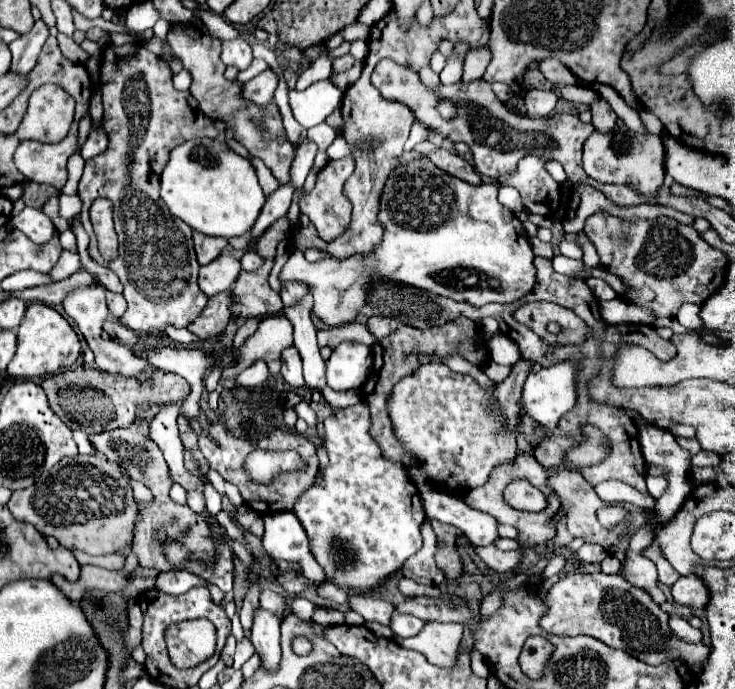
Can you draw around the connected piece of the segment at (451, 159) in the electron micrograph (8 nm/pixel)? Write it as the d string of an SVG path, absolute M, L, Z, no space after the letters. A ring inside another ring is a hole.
M440 148L440 150L430 152L430 154L426 154L426 156L428 156L428 160L432 160L438 168L442 168L444 172L448 172L448 174L452 174L452 176L468 182L468 184L480 184L480 182L482 182L480 176L478 176L478 172L474 170L474 166L472 166L468 160L464 160L464 158L458 156L458 154L452 154L452 152L446 150L446 148Z

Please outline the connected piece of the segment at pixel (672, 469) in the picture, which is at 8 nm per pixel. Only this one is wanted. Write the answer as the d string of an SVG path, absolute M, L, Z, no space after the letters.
M644 424L640 428L640 434L638 434L638 440L640 440L640 448L642 448L642 456L644 460L650 464L650 466L658 466L664 470L664 478L668 480L668 488L664 490L664 494L656 500L656 506L654 510L658 512L658 516L662 520L668 520L674 516L674 512L684 504L684 500L688 498L688 494L694 490L694 480L690 478L690 470L692 470L692 454L682 448L678 442L676 442L676 436L664 428L658 428L658 426L652 426L652 424Z

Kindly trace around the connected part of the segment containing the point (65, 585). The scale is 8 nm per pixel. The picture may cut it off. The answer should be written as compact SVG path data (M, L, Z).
M130 550L128 560L122 570L108 570L106 568L86 564L81 566L80 578L77 582L69 582L58 574L52 576L52 582L57 586L70 600L75 601L81 598L86 590L122 590L128 582L128 574L138 566L138 558Z

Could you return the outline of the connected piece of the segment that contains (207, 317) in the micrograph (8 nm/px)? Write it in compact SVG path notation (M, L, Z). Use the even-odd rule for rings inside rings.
M220 292L218 296L212 296L204 312L188 326L188 330L200 336L200 340L220 334L232 316L230 314L232 306L234 306L234 296L230 296L230 292Z

